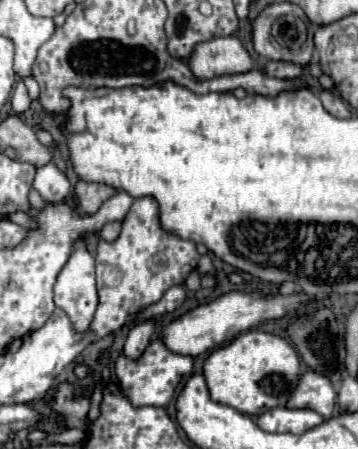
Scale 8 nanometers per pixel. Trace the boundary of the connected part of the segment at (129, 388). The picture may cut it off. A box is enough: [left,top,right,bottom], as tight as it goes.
[116,338,192,408]

